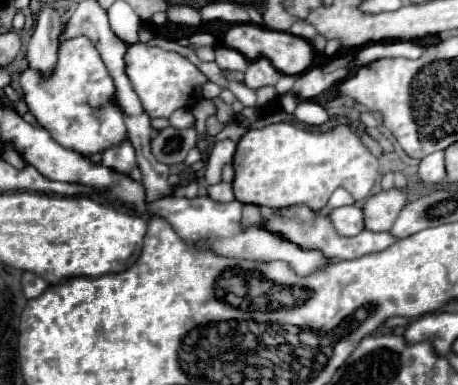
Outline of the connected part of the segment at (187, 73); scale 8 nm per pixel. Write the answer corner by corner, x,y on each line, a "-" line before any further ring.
144,43
128,47
126,73
132,81
134,91
142,101
144,111
150,117
170,117
170,113
180,107
192,109
202,99
202,85
208,81
204,73
184,55
174,51
164,51
160,47
150,47

